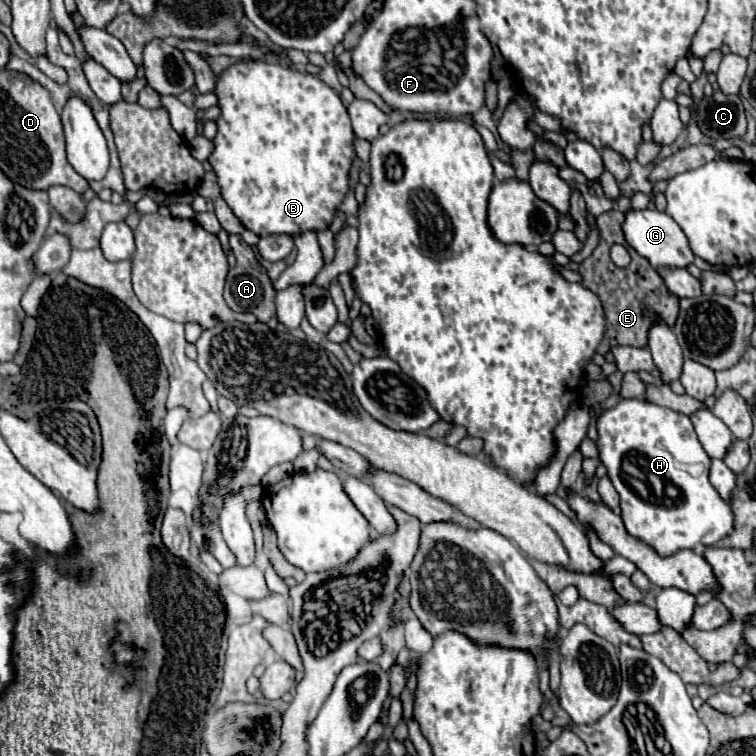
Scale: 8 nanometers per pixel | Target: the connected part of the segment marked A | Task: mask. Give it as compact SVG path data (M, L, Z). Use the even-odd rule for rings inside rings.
M230 234L230 248L236 256L236 266L228 272L228 278L226 278L226 288L224 288L226 304L236 312L248 310L258 320L268 322L274 316L274 294L276 294L276 290L272 288L272 282L266 276L266 270L258 264L258 260L254 258L252 248L242 240L242 236Z

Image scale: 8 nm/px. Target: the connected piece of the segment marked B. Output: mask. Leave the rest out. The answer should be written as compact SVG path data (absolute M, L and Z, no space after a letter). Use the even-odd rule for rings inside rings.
M240 62L220 74L216 96L222 114L216 120L218 134L214 138L214 152L208 160L218 174L222 198L240 222L258 236L296 236L306 230L318 232L328 228L336 214L336 206L346 196L348 170L354 156L354 132L346 106L338 94L316 76L302 74L282 64Z

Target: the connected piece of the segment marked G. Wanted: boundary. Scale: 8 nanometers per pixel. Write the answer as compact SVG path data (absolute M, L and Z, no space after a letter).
M628 208L626 214L624 214L622 232L624 232L626 242L638 254L648 258L654 268L662 268L662 266L670 266L670 268L682 266L682 268L686 268L694 260L694 254L690 250L690 244L686 242L686 236L682 234L682 228L668 214L664 214L656 208L644 208L644 210Z

